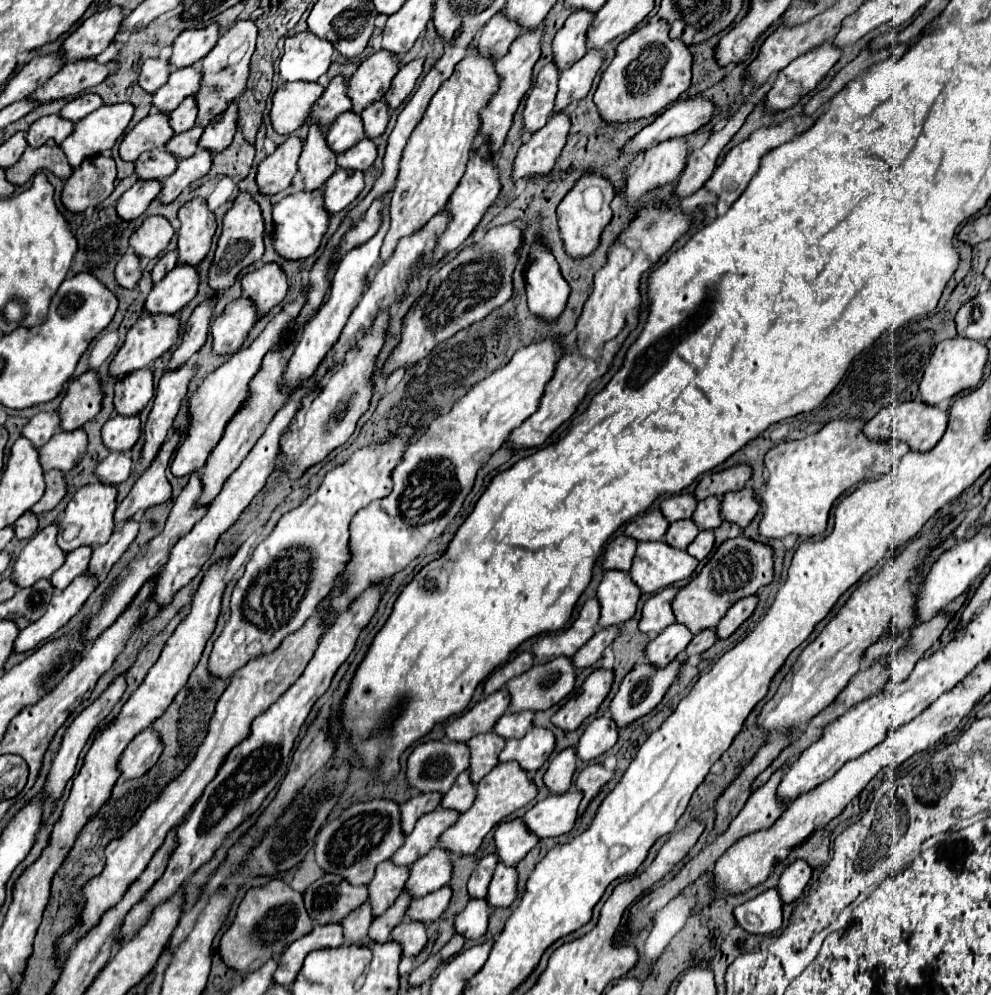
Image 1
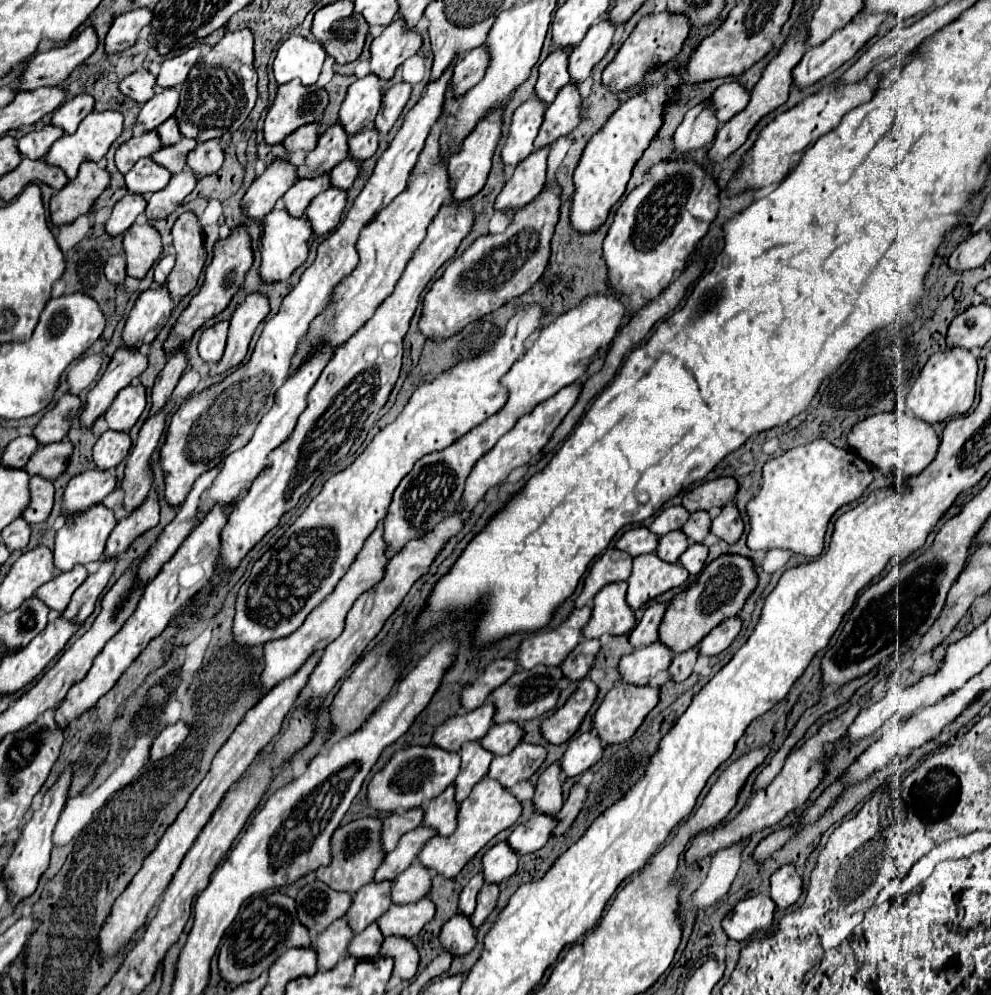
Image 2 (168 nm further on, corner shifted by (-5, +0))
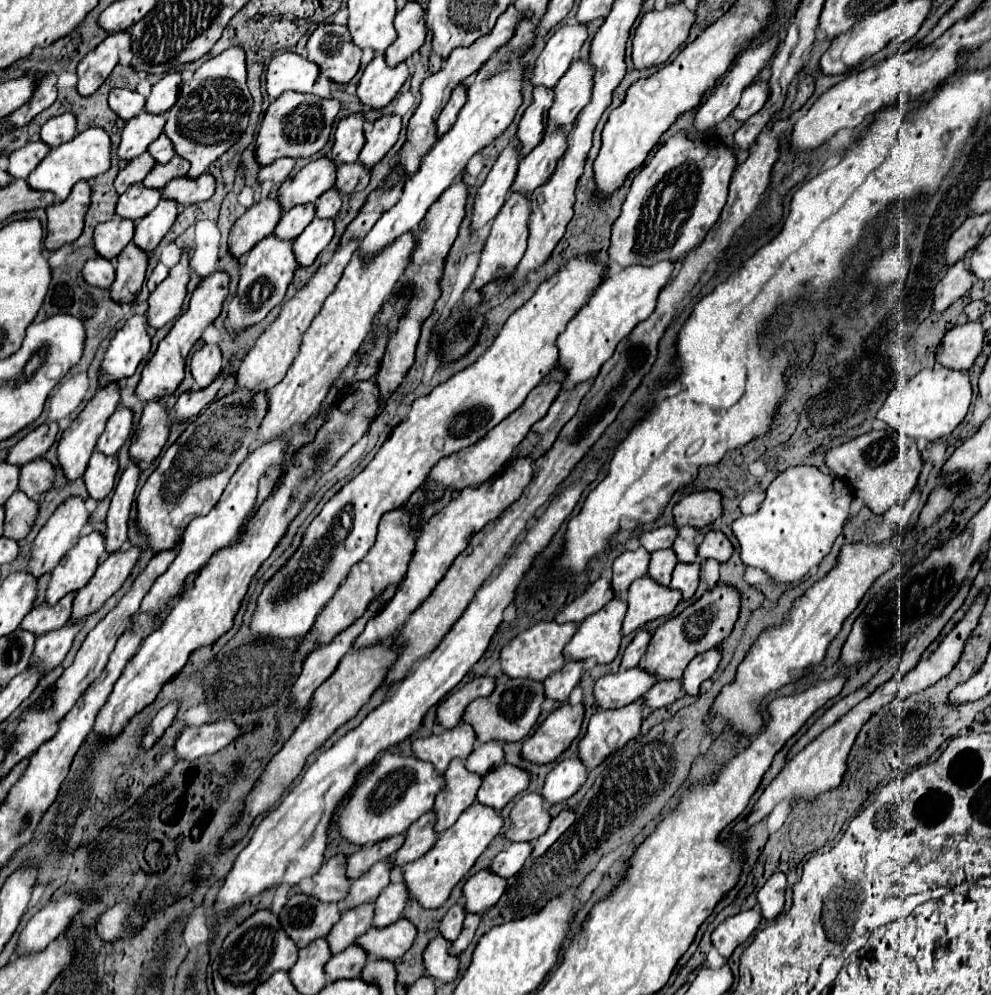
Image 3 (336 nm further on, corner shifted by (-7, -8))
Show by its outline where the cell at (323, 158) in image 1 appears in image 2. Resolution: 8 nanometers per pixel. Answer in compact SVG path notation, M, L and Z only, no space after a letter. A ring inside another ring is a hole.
M323 172L321 176L315 176L315 178L299 178L283 196L285 208L289 210L289 214L301 216L309 208L311 200L327 188L331 188L329 172Z

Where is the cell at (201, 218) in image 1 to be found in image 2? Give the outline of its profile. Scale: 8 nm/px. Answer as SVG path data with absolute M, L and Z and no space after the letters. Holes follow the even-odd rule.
M191 210L183 212L175 220L171 234L173 234L173 246L177 250L177 262L167 278L167 286L173 298L179 300L197 286L199 274L207 258L207 250L203 244L201 222L197 214Z

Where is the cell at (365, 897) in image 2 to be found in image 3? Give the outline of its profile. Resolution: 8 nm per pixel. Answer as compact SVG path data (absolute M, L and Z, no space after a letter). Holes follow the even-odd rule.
M363 904L351 912L343 912L339 922L331 928L331 934L325 938L331 954L343 952L347 946L355 942L357 936L367 932L371 928L371 916L373 916L373 904Z

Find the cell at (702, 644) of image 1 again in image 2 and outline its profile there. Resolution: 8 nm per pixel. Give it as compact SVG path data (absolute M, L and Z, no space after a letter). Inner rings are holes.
M689 648L689 652L681 652L673 658L671 666L669 666L669 674L671 674L671 680L679 682L679 680L685 680L687 676L691 676L693 672L693 666L697 662L697 656L699 656L699 648Z

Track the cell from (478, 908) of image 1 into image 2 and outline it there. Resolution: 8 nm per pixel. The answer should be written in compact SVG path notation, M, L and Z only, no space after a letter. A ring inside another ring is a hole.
M457 914L445 924L445 928L441 928L441 944L453 956L467 954L477 944L475 932L477 930L471 924L471 916Z

